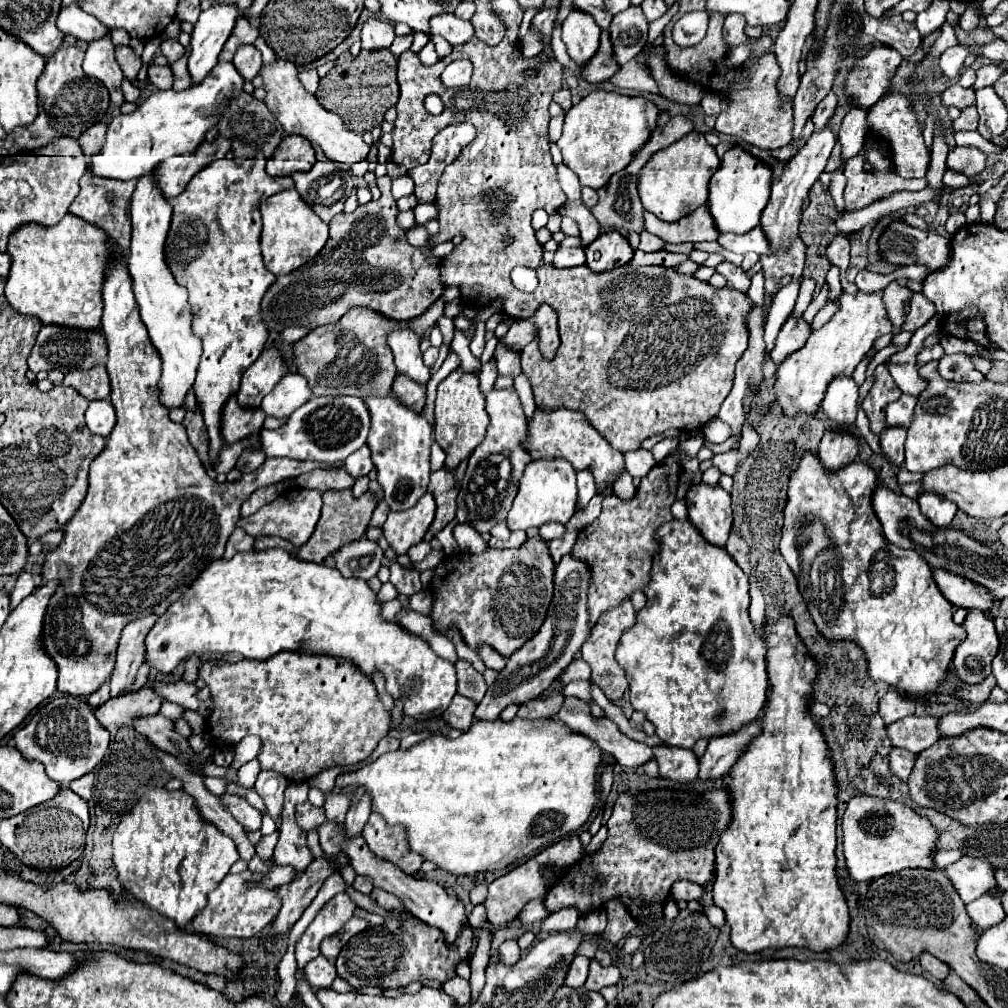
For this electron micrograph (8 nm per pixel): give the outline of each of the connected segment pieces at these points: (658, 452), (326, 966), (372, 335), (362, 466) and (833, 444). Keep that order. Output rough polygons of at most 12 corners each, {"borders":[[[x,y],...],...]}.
{"borders":[[[663,439],[651,451],[657,459],[665,459],[677,439]],[[323,955],[309,961],[303,971],[311,987],[331,987],[337,975]],[[367,307],[293,345],[317,397],[389,395],[397,323]],[[369,447],[345,459],[345,469],[353,477],[373,469]],[[827,431],[819,461],[835,473],[857,457],[851,435]]]}

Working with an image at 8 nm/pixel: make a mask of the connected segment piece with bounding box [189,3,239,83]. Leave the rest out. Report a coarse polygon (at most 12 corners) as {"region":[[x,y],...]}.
{"region":[[201,11],[191,35],[189,73],[199,83],[217,65],[239,11]]}

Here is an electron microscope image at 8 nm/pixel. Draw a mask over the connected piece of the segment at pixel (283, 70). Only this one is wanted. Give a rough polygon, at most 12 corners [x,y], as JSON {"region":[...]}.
{"region":[[279,59],[261,67],[269,111],[287,135],[319,143],[337,163],[369,145],[325,111]]}

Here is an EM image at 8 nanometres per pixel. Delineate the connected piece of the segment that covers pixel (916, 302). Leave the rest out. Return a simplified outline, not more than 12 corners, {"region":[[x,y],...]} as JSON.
{"region":[[922,292],[912,296],[903,331],[915,332],[936,315]]}

